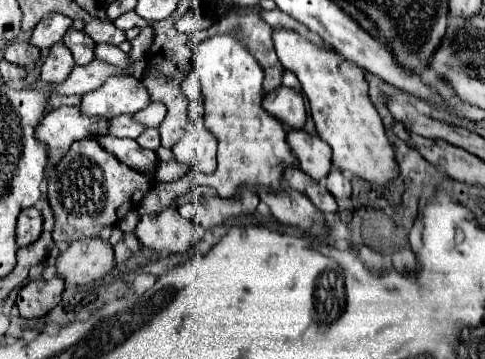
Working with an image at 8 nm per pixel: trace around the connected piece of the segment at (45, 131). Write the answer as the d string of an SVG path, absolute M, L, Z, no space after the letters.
M59 107L49 111L35 131L35 137L47 145L47 169L51 171L63 159L71 143L85 139L89 135L105 135L107 125L109 123L105 119L85 117L77 113L77 107Z

